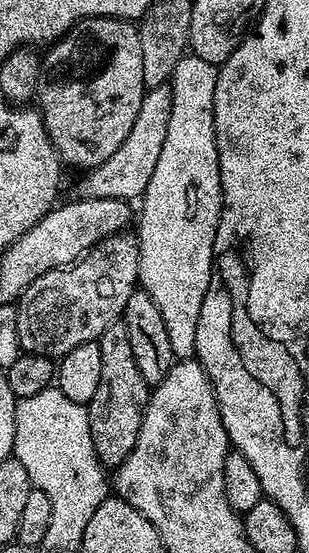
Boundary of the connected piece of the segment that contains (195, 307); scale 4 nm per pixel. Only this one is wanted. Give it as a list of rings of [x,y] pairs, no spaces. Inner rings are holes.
[[[184,54],[170,76],[172,90],[172,114],[165,144],[157,166],[152,170],[148,188],[143,192],[141,204],[143,213],[138,213],[139,232],[139,284],[148,292],[165,318],[165,330],[169,330],[169,342],[173,346],[176,361],[194,357],[197,342],[198,322],[202,303],[209,290],[211,269],[215,259],[215,235],[219,216],[223,213],[223,187],[219,173],[219,155],[215,145],[215,103],[213,94],[219,73],[216,65]]]

